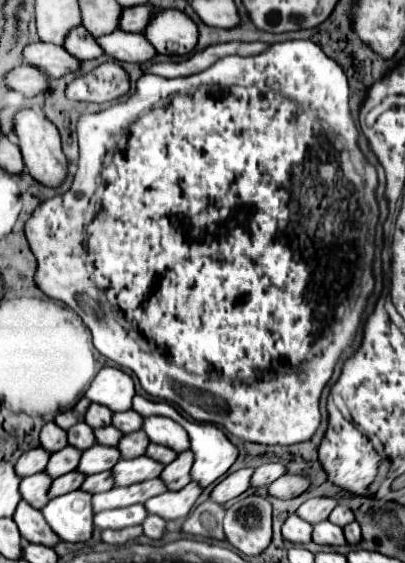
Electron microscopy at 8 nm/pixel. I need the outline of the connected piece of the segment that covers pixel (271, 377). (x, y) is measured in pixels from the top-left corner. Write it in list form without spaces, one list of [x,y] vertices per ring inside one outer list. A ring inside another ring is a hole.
[[[283,41],[283,43],[275,43],[275,45],[271,45],[271,49],[269,49],[269,51],[265,51],[265,53],[261,53],[261,55],[255,55],[255,57],[237,57],[237,55],[231,55],[231,57],[225,57],[225,59],[221,59],[221,61],[217,61],[217,63],[215,63],[215,65],[213,65],[213,67],[209,67],[209,69],[205,69],[205,71],[201,71],[201,73],[195,73],[195,75],[189,75],[189,77],[177,77],[177,79],[165,79],[165,77],[159,77],[159,75],[143,75],[143,77],[141,77],[141,79],[139,79],[139,81],[137,81],[137,93],[135,93],[135,95],[131,95],[131,97],[129,97],[129,99],[127,99],[127,101],[125,101],[125,103],[117,103],[117,105],[111,105],[111,107],[109,107],[109,109],[105,109],[105,111],[101,111],[101,113],[93,113],[93,115],[83,115],[83,117],[81,117],[81,119],[79,119],[79,125],[77,125],[77,135],[79,135],[79,153],[81,153],[81,157],[79,157],[79,169],[77,169],[77,175],[75,175],[75,181],[73,181],[73,187],[71,187],[71,189],[69,189],[69,191],[67,191],[67,193],[65,193],[65,195],[57,195],[57,197],[53,197],[53,199],[49,199],[49,201],[45,201],[45,203],[41,203],[41,205],[39,205],[39,207],[37,207],[37,209],[35,209],[35,213],[33,213],[33,215],[31,215],[31,219],[29,219],[29,221],[27,221],[27,225],[25,225],[25,235],[27,235],[27,241],[29,241],[29,247],[31,247],[31,251],[33,251],[33,255],[35,255],[35,257],[37,257],[37,261],[39,261],[39,267],[37,267],[37,273],[35,273],[35,283],[37,283],[37,287],[39,287],[39,289],[41,289],[41,291],[43,291],[43,293],[45,293],[45,295],[47,295],[47,297],[51,297],[51,299],[57,299],[57,301],[63,301],[63,303],[65,303],[65,305],[69,305],[69,307],[71,307],[71,309],[73,309],[73,311],[75,311],[75,313],[77,313],[77,315],[79,315],[79,317],[81,317],[81,319],[83,319],[83,323],[85,323],[85,325],[87,325],[87,327],[89,327],[89,329],[91,329],[91,333],[93,333],[93,345],[95,345],[95,347],[97,347],[97,351],[99,351],[99,353],[101,353],[101,355],[103,355],[103,357],[107,357],[107,359],[111,359],[111,361],[115,361],[115,363],[117,363],[117,365],[121,365],[121,367],[125,367],[125,369],[131,369],[131,371],[133,371],[133,373],[135,373],[135,375],[137,375],[137,379],[139,379],[139,381],[141,381],[141,387],[143,387],[143,389],[145,389],[145,391],[147,391],[147,393],[149,393],[149,395],[151,395],[151,397],[159,397],[159,399],[165,399],[165,401],[171,401],[171,403],[175,403],[175,405],[179,405],[179,407],[181,407],[181,409],[183,409],[183,411],[185,411],[185,413],[187,413],[187,415],[191,415],[191,417],[193,417],[193,419],[195,419],[195,421],[201,421],[201,423],[215,423],[215,425],[221,425],[221,427],[223,427],[223,429],[225,429],[225,431],[229,431],[229,433],[233,433],[233,435],[235,435],[235,437],[239,437],[239,439],[243,439],[243,441],[251,441],[251,443],[263,443],[263,445],[271,445],[271,443],[275,443],[275,445],[295,445],[295,443],[301,443],[301,441],[307,441],[307,439],[311,439],[311,437],[313,437],[313,433],[315,433],[315,431],[317,431],[317,427],[319,427],[319,423],[321,423],[321,413],[319,413],[319,397],[321,397],[321,391],[323,391],[323,387],[325,387],[325,385],[327,385],[327,381],[329,381],[329,379],[331,379],[331,375],[333,375],[333,367],[335,367],[335,363],[337,363],[337,357],[339,357],[339,353],[341,353],[341,351],[345,351],[345,349],[347,349],[347,347],[349,347],[349,343],[351,343],[351,339],[353,339],[353,335],[355,335],[355,331],[357,331],[357,330],[358,330],[358,328],[359,328],[359,326],[360,326],[360,323],[361,323],[361,313],[357,313],[357,311],[363,311],[363,309],[365,309],[365,301],[367,301],[367,295],[369,295],[369,293],[371,293],[371,289],[373,289],[373,277],[371,277],[371,253],[369,253],[369,251],[367,251],[367,249],[365,249],[365,247],[367,247],[367,231],[369,231],[369,213],[371,213],[371,209],[369,209],[369,205],[367,205],[367,201],[365,201],[365,197],[363,197],[363,179],[361,179],[361,185],[355,185],[355,183],[351,183],[351,181],[349,181],[349,179],[347,179],[347,175],[343,175],[343,173],[341,173],[341,153],[343,153],[343,149],[345,149],[345,145],[341,145],[341,143],[339,143],[339,141],[337,141],[337,135],[339,135],[339,139],[343,139],[343,143],[347,143],[347,151],[351,151],[351,163],[355,163],[355,171],[359,171],[359,175],[367,175],[367,197],[369,197],[369,195],[373,195],[373,191],[375,191],[375,187],[377,187],[377,173],[375,173],[375,167],[371,167],[371,165],[369,165],[369,163],[367,163],[367,161],[365,161],[365,157],[363,157],[363,155],[361,155],[361,153],[359,153],[359,147],[357,147],[357,140],[358,140],[358,135],[359,135],[359,131],[358,131],[358,129],[357,129],[357,127],[355,127],[355,126],[357,126],[357,125],[356,125],[356,123],[355,123],[355,121],[354,121],[354,120],[353,120],[353,119],[351,119],[351,117],[349,117],[349,85],[347,85],[347,77],[345,77],[345,75],[343,75],[343,69],[341,69],[341,67],[339,67],[339,65],[337,65],[337,63],[335,63],[335,61],[333,61],[333,59],[329,59],[329,57],[327,57],[327,55],[325,55],[325,53],[323,53],[323,51],[321,51],[321,49],[319,49],[319,47],[317,47],[317,45],[315,45],[315,43],[313,43],[313,41]],[[105,137],[107,137],[107,139],[111,139],[111,147],[107,147],[107,155],[105,155]],[[95,187],[97,187],[97,215],[95,215],[95,217],[93,217],[93,221],[91,221],[91,223],[89,223],[89,225],[87,225],[87,233],[85,233],[85,223],[83,223],[83,213],[85,213],[85,209],[87,209],[87,205],[89,205],[89,201],[91,201],[91,197],[93,197],[93,193],[95,193]],[[311,327],[313,327],[313,331],[331,331],[331,343],[323,343],[323,347],[315,347],[315,351],[311,351],[311,345],[313,345],[313,331],[311,331]]]

